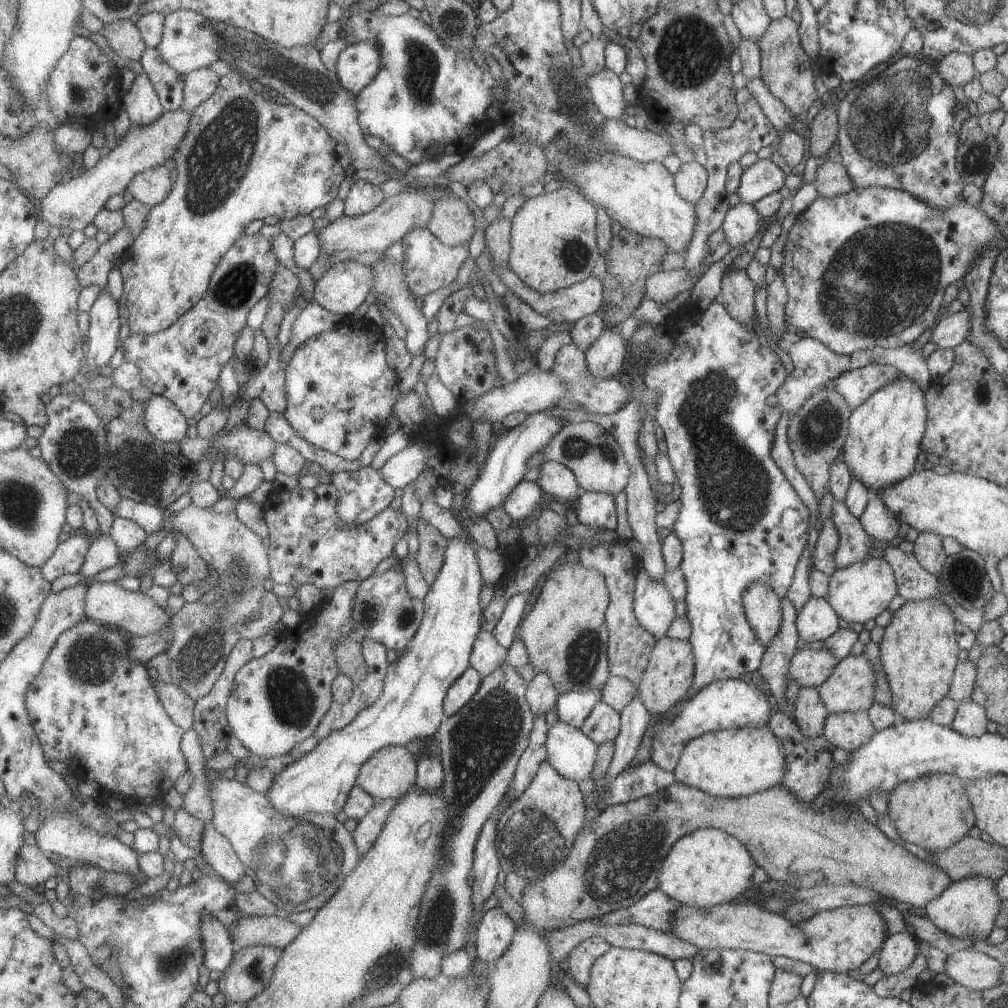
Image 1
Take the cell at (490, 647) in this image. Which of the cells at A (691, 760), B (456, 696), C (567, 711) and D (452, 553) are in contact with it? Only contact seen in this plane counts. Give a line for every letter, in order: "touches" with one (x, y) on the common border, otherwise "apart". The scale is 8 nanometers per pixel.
A: apart
B: touches (476, 670)
C: apart
D: touches (472, 645)

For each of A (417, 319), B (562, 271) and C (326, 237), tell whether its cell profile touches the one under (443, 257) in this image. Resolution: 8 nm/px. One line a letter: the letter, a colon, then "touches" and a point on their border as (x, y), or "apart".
A: touches (405, 273)
B: apart
C: touches (411, 230)

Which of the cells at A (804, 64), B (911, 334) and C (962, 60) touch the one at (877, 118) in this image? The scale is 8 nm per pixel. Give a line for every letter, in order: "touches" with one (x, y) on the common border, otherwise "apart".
A: apart
B: touches (910, 195)
C: touches (942, 79)

